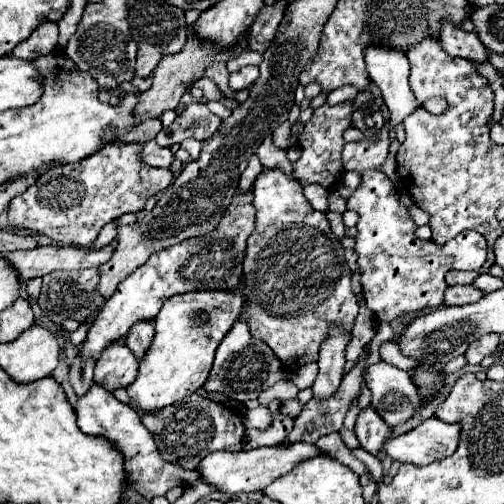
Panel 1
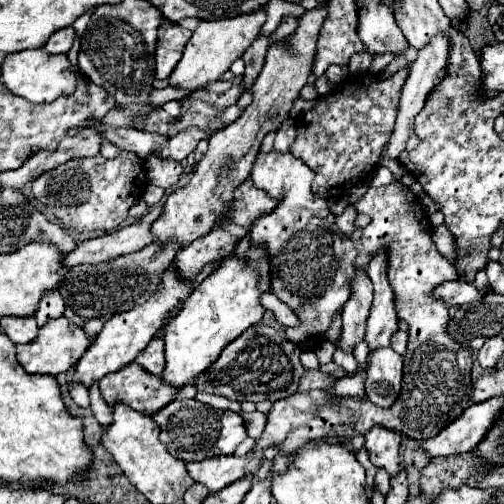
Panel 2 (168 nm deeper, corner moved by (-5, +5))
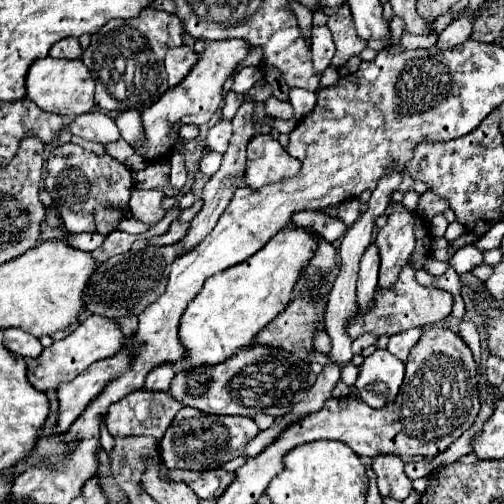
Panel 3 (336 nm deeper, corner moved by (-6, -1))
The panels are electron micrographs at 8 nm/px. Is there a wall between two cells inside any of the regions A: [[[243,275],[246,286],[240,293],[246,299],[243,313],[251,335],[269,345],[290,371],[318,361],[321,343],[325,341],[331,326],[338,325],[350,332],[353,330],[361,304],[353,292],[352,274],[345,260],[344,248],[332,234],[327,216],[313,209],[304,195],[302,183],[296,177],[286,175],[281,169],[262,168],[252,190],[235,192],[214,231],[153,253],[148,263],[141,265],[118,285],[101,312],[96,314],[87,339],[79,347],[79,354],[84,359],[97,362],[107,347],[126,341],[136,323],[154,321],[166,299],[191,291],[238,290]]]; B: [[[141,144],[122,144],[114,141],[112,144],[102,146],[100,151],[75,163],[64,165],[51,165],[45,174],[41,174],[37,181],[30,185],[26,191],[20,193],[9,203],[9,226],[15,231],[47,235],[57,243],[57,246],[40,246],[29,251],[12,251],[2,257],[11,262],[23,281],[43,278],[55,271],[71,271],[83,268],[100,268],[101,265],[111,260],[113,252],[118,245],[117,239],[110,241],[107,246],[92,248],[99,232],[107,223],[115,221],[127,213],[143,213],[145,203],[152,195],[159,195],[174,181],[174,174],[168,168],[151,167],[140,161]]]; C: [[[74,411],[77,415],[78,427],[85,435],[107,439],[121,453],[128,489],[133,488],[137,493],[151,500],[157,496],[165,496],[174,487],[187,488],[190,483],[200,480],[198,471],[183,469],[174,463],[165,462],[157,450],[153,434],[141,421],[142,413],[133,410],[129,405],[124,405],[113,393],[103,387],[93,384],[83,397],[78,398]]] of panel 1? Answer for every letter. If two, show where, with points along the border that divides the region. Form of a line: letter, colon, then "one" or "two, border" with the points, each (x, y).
A: two, border (252, 190), (255, 218), (253, 230), (246, 239), (243, 274)
B: two, border (57, 245), (74, 246), (90, 247)
C: one

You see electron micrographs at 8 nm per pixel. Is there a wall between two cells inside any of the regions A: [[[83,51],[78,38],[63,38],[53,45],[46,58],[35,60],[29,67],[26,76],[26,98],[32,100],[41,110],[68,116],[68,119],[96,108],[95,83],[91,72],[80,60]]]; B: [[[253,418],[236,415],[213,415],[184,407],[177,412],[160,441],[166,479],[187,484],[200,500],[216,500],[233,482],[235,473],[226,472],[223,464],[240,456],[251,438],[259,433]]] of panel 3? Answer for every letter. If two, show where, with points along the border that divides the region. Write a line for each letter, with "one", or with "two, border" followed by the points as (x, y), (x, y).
A: two, border (48, 56), (56, 58), (77, 57), (79, 59)
B: two, border (221, 468), (217, 467), (203, 471), (184, 468), (166, 469)

